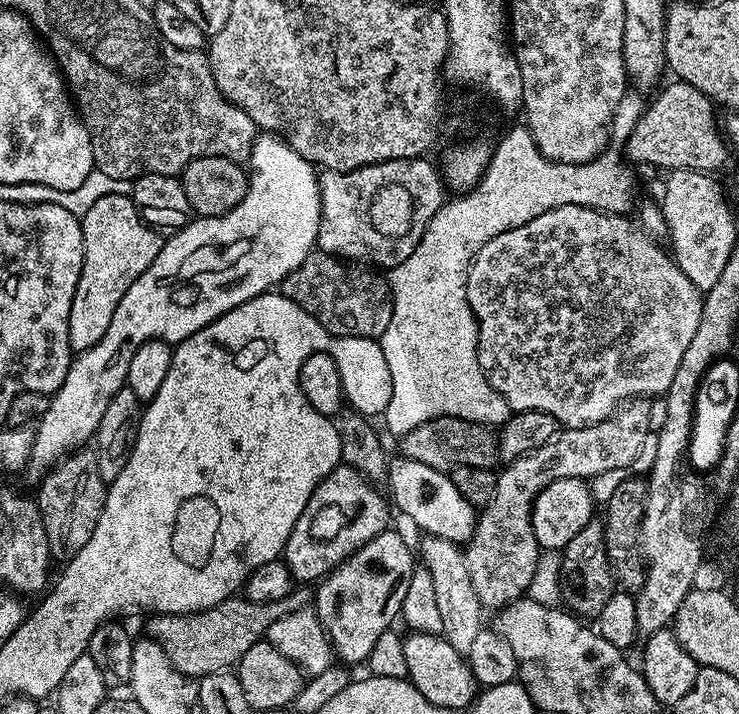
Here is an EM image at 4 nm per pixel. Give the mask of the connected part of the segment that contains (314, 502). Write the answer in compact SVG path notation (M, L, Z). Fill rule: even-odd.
M337 468L310 494L310 502L302 510L282 553L293 581L319 581L350 554L358 551L370 538L385 531L388 524L389 501L385 493L357 469ZM384 495L384 496L383 496ZM385 500L385 501L384 501Z

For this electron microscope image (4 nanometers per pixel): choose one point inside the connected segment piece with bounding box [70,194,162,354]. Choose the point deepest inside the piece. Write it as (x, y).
(119, 246)

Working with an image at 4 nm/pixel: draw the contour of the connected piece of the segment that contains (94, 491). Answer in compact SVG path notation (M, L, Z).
M77 450L65 456L41 480L44 481L40 484L38 505L45 524L46 538L49 539L51 559L56 562L73 560L78 550L90 542L90 534L94 534L94 526L98 526L100 511L104 509L106 482L98 474L95 451Z

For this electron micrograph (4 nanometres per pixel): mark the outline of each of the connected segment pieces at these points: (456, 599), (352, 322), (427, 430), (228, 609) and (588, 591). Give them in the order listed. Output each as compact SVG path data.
M425 535L424 541L418 548L418 556L422 559L422 567L434 578L434 599L438 601L438 615L442 617L442 630L439 635L444 637L454 650L467 654L474 638L482 630L480 624L480 612L482 605L474 594L474 588L470 586L470 572L466 566L464 548L453 540Z
M313 251L312 255L302 262L302 266L298 266L285 280L280 281L278 291L308 311L333 337L352 335L379 337L386 330L392 317L392 289L383 275L375 276L371 272L373 271L371 267L359 268L356 264L359 263L349 262L335 254Z
M436 416L403 436L403 455L445 474L451 473L458 466L492 468L498 460L498 436L492 430L489 425L473 420L463 420L457 416Z
M297 587L286 598L278 602L250 602L246 598L229 598L216 605L215 608L207 608L201 612L187 612L185 616L162 616L152 614L147 617L148 632L147 639L158 642L162 650L166 650L166 658L180 671L185 678L199 678L209 676L212 672L223 672L239 664L242 654L250 650L259 640L267 637L270 626L278 622L278 618L284 618L286 614L296 612L300 608L309 607L313 603L314 596L311 591L307 592L307 587Z
M592 519L559 553L560 557L560 600L566 605L567 611L584 622L595 621L603 612L603 607L614 593L614 577L612 567L606 558L606 542L604 541L604 525L599 519Z

